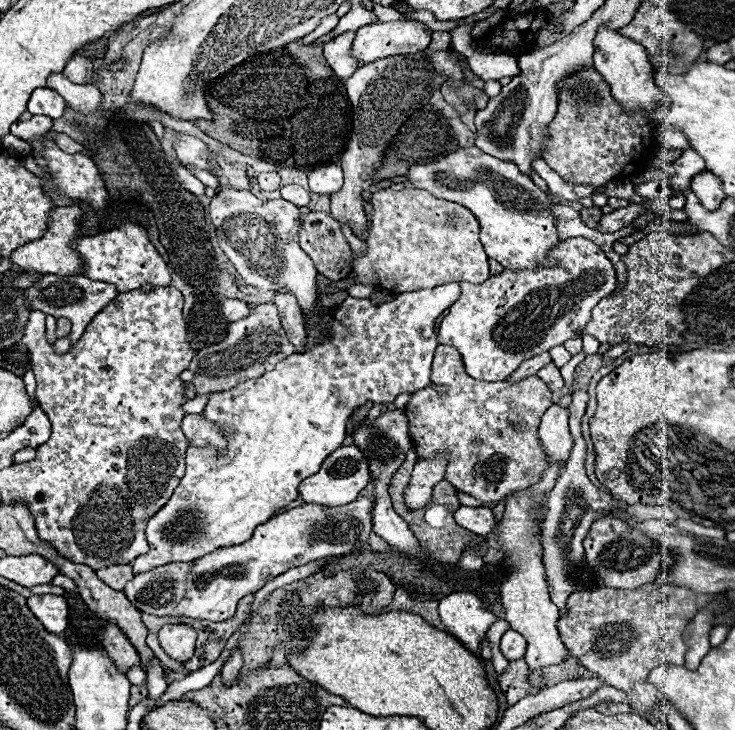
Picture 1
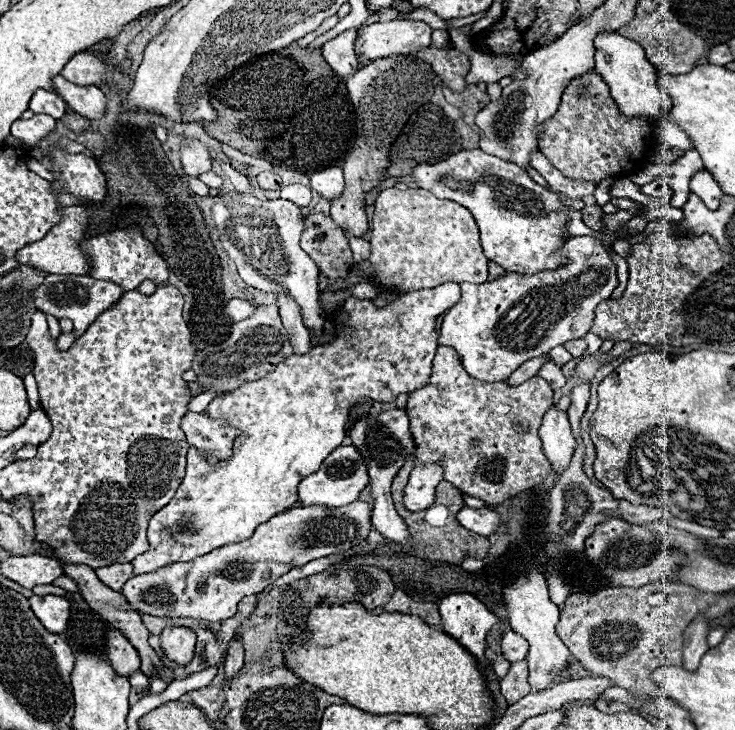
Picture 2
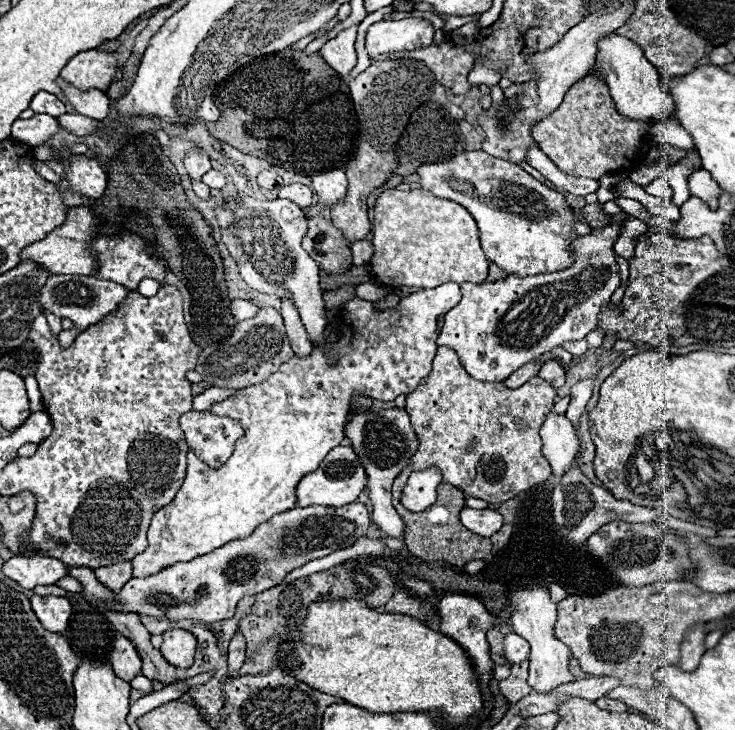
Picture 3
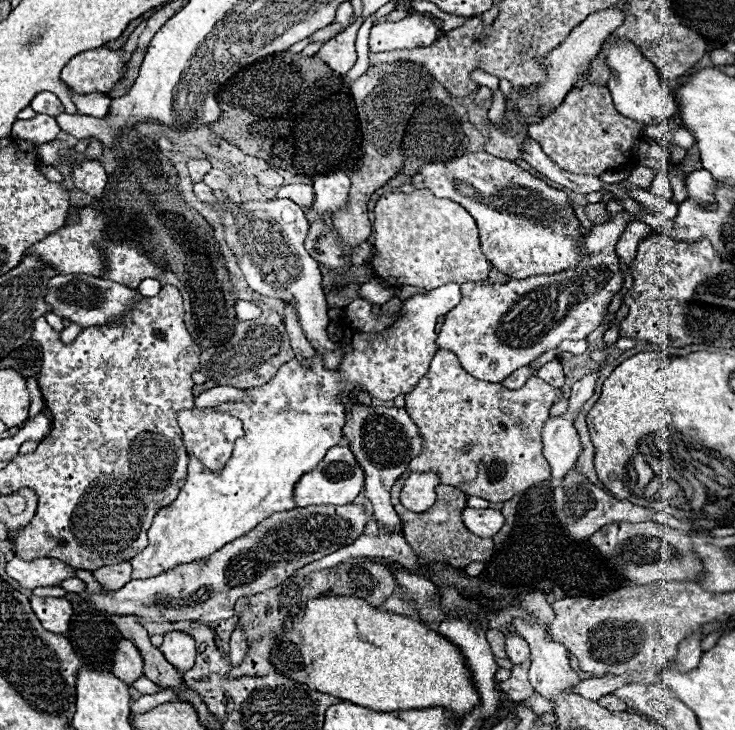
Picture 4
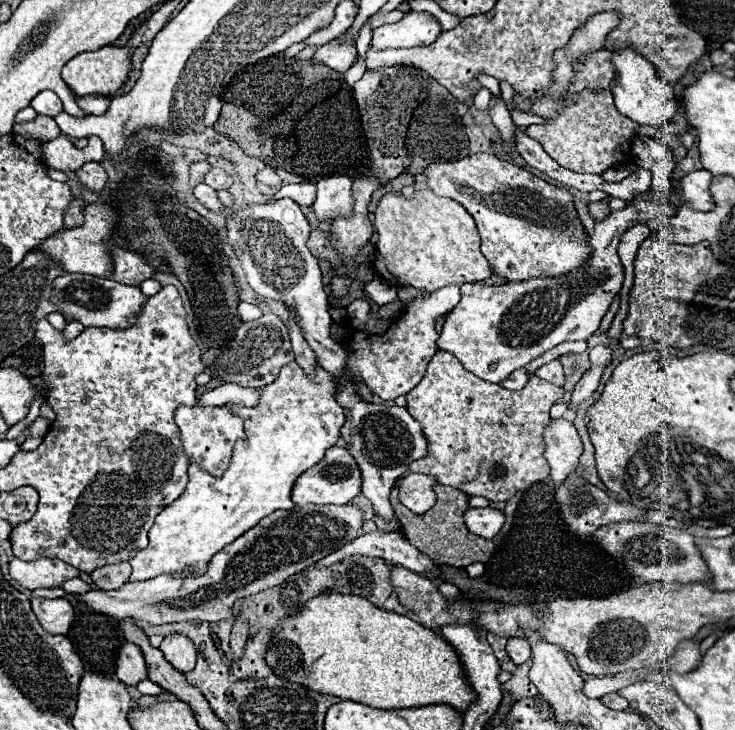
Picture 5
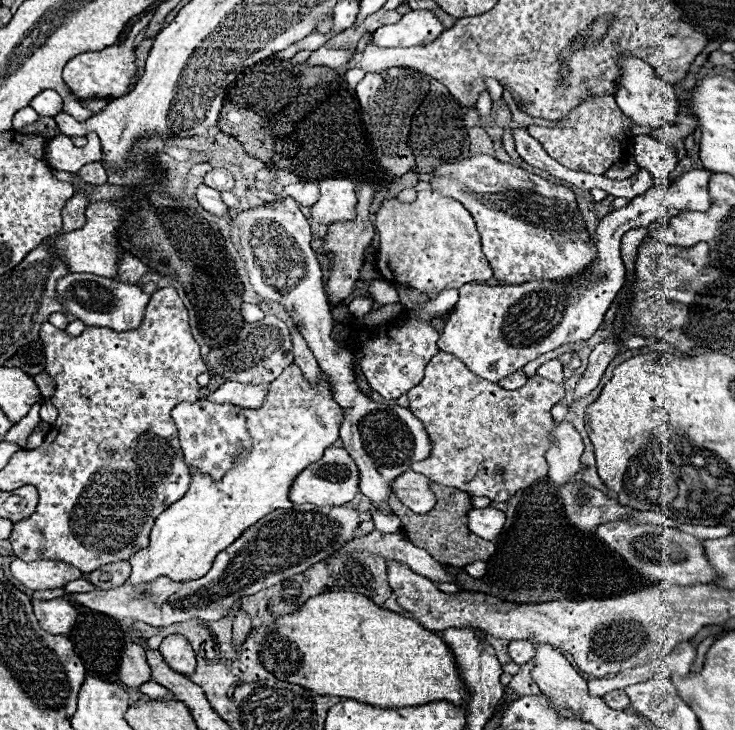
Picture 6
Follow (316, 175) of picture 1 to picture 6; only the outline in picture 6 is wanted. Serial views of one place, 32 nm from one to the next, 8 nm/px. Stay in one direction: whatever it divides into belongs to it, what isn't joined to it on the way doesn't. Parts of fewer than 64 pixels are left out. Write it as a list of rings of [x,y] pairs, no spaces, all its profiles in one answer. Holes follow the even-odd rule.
[[[328,178],[318,182],[318,188],[318,202],[310,208],[316,222],[334,224],[338,220],[352,220],[356,216],[354,184],[348,178]]]

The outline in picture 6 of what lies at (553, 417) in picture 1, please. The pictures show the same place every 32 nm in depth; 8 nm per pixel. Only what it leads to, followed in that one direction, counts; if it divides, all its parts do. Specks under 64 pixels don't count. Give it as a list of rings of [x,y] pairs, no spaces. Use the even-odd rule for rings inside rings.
[[[556,422],[550,432],[550,448],[546,460],[550,464],[550,480],[562,486],[580,470],[582,438],[570,422]]]

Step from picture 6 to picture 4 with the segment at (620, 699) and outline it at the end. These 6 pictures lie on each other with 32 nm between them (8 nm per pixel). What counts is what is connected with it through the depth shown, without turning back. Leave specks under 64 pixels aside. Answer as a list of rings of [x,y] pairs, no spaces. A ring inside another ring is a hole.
[[[604,696],[604,698],[600,698],[598,700],[598,704],[602,706],[602,708],[608,708],[608,710],[626,710],[628,706],[626,706],[626,702],[622,702],[622,700],[616,700],[614,696]]]

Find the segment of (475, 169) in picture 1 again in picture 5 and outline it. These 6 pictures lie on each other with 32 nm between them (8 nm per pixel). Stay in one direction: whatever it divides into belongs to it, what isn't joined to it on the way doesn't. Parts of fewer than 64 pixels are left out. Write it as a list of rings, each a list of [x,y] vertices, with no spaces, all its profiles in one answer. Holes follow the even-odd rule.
[[[478,152],[456,162],[430,164],[428,168],[424,168],[424,176],[432,192],[460,202],[474,216],[482,238],[482,254],[488,258],[494,272],[508,280],[522,282],[534,276],[560,276],[564,272],[576,270],[592,254],[586,244],[588,234],[584,232],[584,226],[574,210],[572,194],[566,188],[556,188],[532,176],[512,162],[500,160],[486,152]]]

